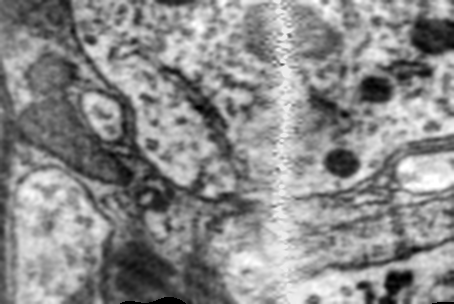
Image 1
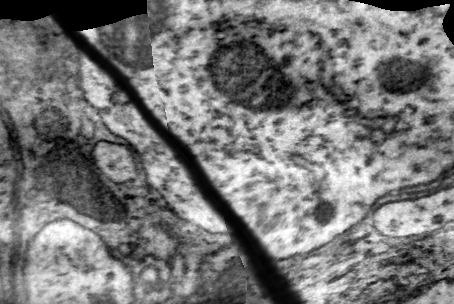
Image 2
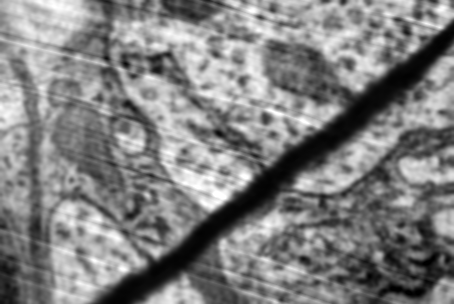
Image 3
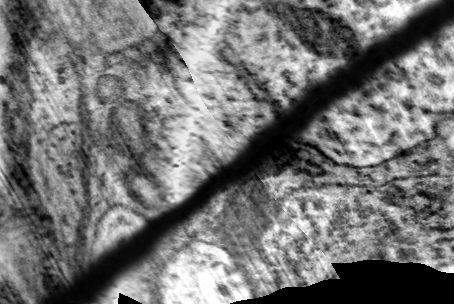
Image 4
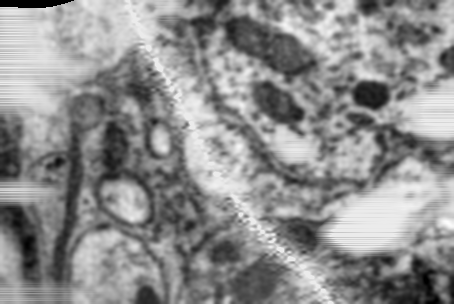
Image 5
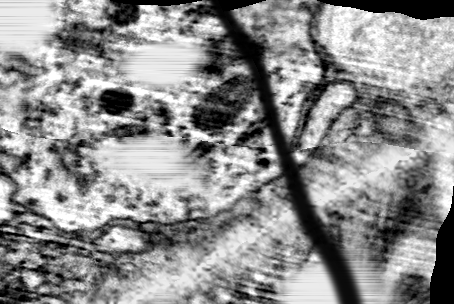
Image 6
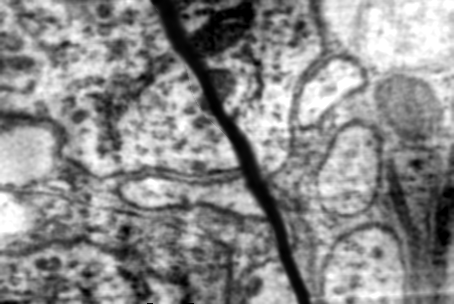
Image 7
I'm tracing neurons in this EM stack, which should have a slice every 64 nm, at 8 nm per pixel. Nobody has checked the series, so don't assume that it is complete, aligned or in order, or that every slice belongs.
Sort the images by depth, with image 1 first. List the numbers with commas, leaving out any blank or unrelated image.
1, 2, 3, 4, 5, 6, 7

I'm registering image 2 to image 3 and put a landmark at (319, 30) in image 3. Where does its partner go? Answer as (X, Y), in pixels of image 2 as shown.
(262, 28)

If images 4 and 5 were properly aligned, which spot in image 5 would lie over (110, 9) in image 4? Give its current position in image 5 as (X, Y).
(85, 28)

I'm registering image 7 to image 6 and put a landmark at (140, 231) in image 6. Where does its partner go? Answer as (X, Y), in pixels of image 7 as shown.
(175, 184)

